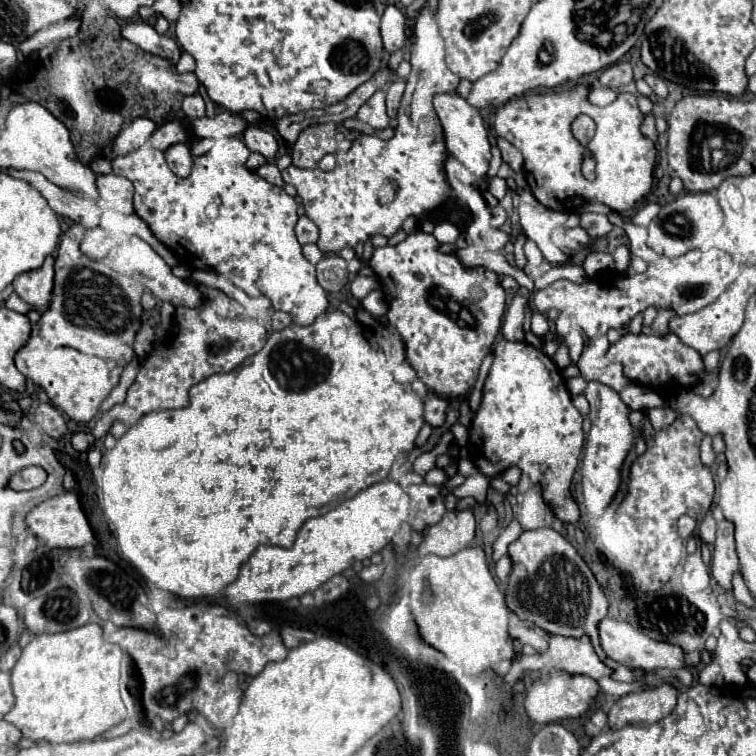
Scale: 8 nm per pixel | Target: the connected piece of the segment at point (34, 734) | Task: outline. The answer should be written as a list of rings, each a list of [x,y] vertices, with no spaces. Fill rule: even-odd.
[[[99,624],[33,636],[11,670],[15,706],[5,720],[15,724],[25,738],[49,744],[95,740],[127,718],[119,692],[121,660],[121,646],[107,642]]]

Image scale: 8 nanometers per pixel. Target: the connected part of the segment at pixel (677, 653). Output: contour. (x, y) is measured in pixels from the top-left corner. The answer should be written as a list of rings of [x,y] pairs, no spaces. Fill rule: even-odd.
[[[605,618],[599,624],[599,636],[601,636],[601,646],[603,646],[605,654],[611,660],[615,660],[617,664],[623,664],[631,670],[637,670],[637,668],[643,670],[643,672],[655,672],[655,670],[661,670],[661,668],[675,670],[675,668],[681,668],[681,664],[683,664],[683,656],[685,656],[683,648],[669,644],[669,642],[657,642],[657,640],[645,638],[645,634],[637,632],[627,622]]]

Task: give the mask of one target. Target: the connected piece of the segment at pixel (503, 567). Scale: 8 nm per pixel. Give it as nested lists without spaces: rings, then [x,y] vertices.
[[[503,556],[499,562],[495,562],[495,574],[501,582],[507,582],[507,576],[511,572],[511,560],[509,556]]]

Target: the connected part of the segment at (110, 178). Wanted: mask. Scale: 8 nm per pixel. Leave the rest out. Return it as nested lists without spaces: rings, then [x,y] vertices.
[[[117,174],[97,176],[97,190],[107,208],[133,214],[133,184],[127,178]]]

